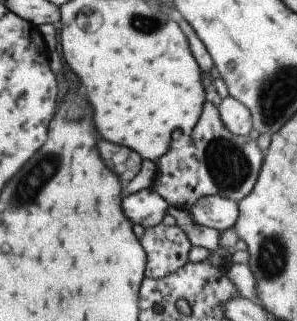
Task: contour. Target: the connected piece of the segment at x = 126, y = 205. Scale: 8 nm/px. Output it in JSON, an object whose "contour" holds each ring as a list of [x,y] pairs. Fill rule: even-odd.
{"contour":[[[144,188],[122,199],[122,211],[144,229],[160,224],[168,204],[151,188]]]}

